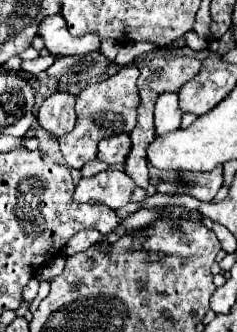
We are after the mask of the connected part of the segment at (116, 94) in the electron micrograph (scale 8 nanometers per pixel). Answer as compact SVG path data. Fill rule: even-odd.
M123 66L117 74L103 82L91 82L77 94L75 114L77 126L73 132L59 138L63 158L67 166L81 170L87 162L97 158L97 144L101 138L113 136L113 130L133 130L137 124L137 106L139 106L139 92L137 92L137 66Z

